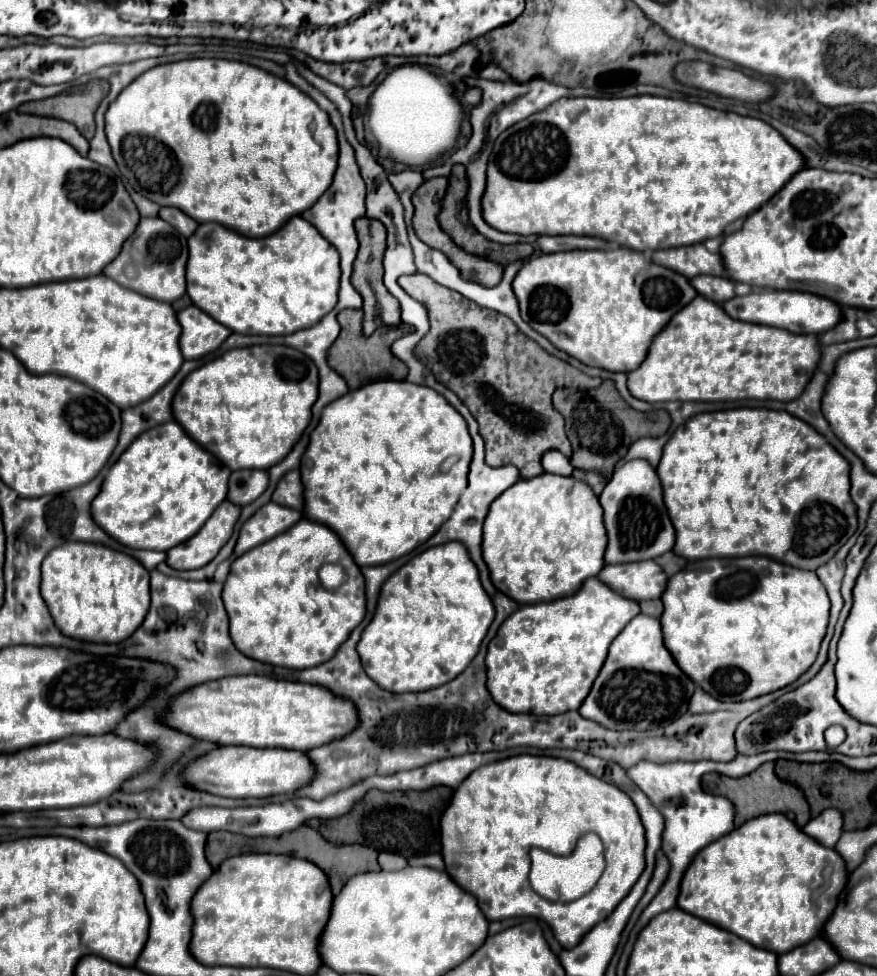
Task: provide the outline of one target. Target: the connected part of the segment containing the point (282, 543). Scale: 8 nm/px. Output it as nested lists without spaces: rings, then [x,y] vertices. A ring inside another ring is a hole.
[[[300,519],[292,529],[238,557],[224,583],[222,599],[230,617],[230,637],[234,645],[252,659],[292,669],[316,667],[328,661],[366,615],[366,589],[360,565],[352,561],[352,555],[340,545],[340,539],[332,529],[310,519]],[[324,563],[342,565],[346,571],[348,579],[334,591],[320,583],[318,571]]]

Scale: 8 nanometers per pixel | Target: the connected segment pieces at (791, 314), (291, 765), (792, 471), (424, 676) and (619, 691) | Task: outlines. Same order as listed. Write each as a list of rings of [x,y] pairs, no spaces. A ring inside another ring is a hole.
[[[762,291],[762,293],[750,293],[744,297],[734,297],[726,301],[724,311],[732,319],[740,321],[750,321],[750,323],[762,323],[762,325],[772,325],[780,327],[792,333],[824,333],[832,327],[836,327],[842,319],[840,305],[834,301],[822,299],[820,295],[814,293],[802,293],[802,291]]]
[[[246,745],[234,747],[218,747],[208,755],[190,763],[184,771],[184,781],[196,785],[202,791],[222,795],[222,797],[272,797],[292,793],[308,785],[308,777],[312,777],[312,761],[304,757],[304,751],[290,749],[256,749]]]
[[[728,409],[716,413],[700,413],[690,417],[684,425],[680,425],[668,439],[662,451],[660,465],[656,467],[658,477],[664,485],[664,503],[668,505],[668,513],[672,525],[676,529],[676,545],[674,551],[686,559],[708,559],[708,557],[740,557],[740,555],[766,555],[788,563],[798,569],[816,571],[834,553],[852,537],[856,531],[856,505],[850,499],[850,463],[806,421],[790,415],[788,411],[772,411],[772,409]]]
[[[448,541],[444,545],[430,547],[424,553],[412,557],[382,585],[376,615],[364,629],[358,643],[362,665],[368,677],[392,693],[440,687],[458,677],[470,665],[472,657],[476,657],[480,643],[494,621],[494,613],[492,599],[484,591],[478,569],[468,557],[464,545],[460,545],[460,541]]]
[[[640,613],[612,641],[608,659],[578,713],[608,729],[644,731],[652,727],[652,723],[666,725],[684,715],[688,711],[688,701],[694,693],[694,687],[696,685],[692,679],[678,669],[676,659],[664,647],[660,621]]]

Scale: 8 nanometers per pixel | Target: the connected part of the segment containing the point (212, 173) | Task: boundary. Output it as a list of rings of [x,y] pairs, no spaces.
[[[184,59],[154,67],[112,101],[106,121],[114,161],[140,195],[176,207],[198,223],[216,221],[246,237],[266,237],[288,217],[310,209],[336,171],[338,141],[328,113],[282,77],[240,61]]]

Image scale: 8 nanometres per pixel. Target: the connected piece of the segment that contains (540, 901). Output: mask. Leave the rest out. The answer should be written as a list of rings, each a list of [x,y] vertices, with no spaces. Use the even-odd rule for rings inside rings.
[[[518,755],[476,769],[476,773],[472,773],[454,791],[452,803],[442,815],[440,831],[446,871],[462,889],[478,899],[480,909],[484,911],[488,921],[500,921],[508,917],[542,919],[552,927],[556,939],[562,943],[564,949],[576,947],[580,937],[584,937],[584,933],[588,933],[588,929],[592,929],[596,921],[604,921],[604,917],[608,917],[608,913],[616,909],[616,905],[628,895],[628,889],[632,889],[632,885],[636,883],[636,877],[640,877],[640,873],[644,871],[646,831],[634,801],[624,795],[624,791],[616,785],[594,777],[572,761],[556,757]],[[586,833],[596,833],[604,843],[606,869],[594,889],[590,889],[588,895],[570,903],[548,901],[534,893],[528,881],[530,849],[540,847],[552,853],[570,853],[576,849],[580,835]]]

